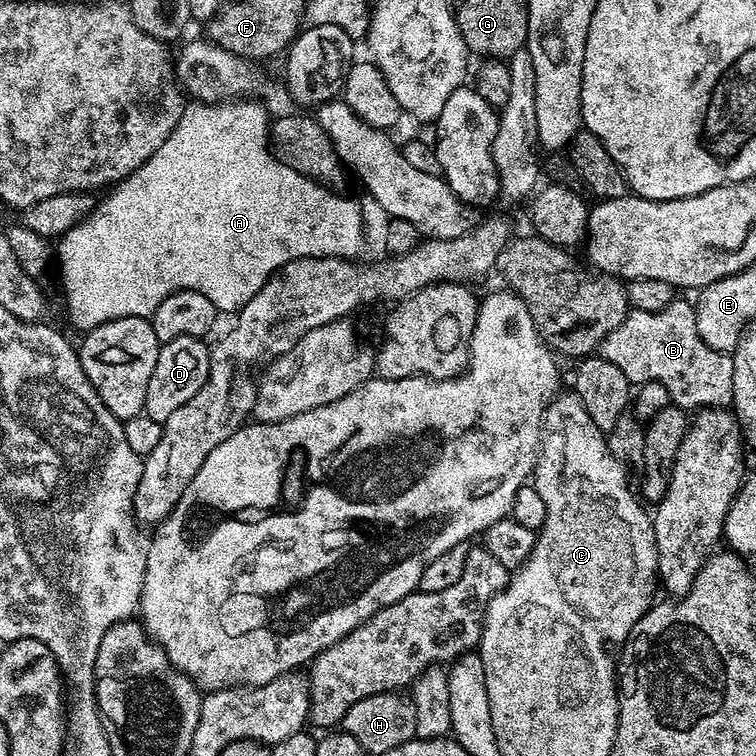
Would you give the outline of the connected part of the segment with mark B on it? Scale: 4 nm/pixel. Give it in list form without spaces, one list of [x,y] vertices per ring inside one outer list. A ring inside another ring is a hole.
[[[676,298],[672,301],[672,304],[668,308],[662,309],[660,312],[639,312],[629,311],[628,317],[616,327],[615,330],[609,334],[604,343],[600,346],[599,355],[605,356],[610,362],[614,362],[614,366],[618,366],[618,370],[622,370],[622,374],[626,374],[628,383],[633,386],[639,386],[641,384],[649,384],[650,382],[658,382],[666,386],[671,403],[683,410],[701,410],[701,409],[723,409],[725,406],[731,405],[734,400],[734,362],[731,355],[727,352],[719,352],[714,350],[710,346],[706,346],[706,342],[702,342],[702,338],[698,334],[698,322],[696,321],[696,309],[691,303],[688,304],[681,298]]]

